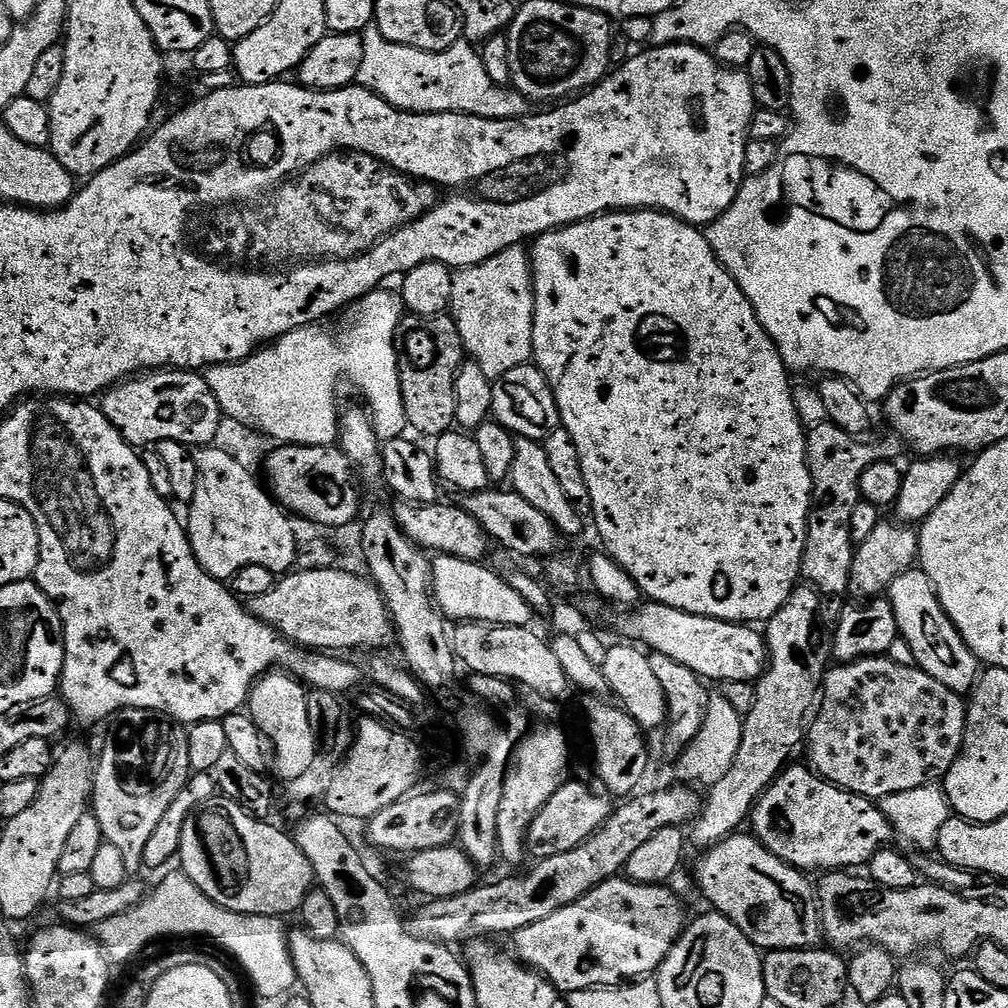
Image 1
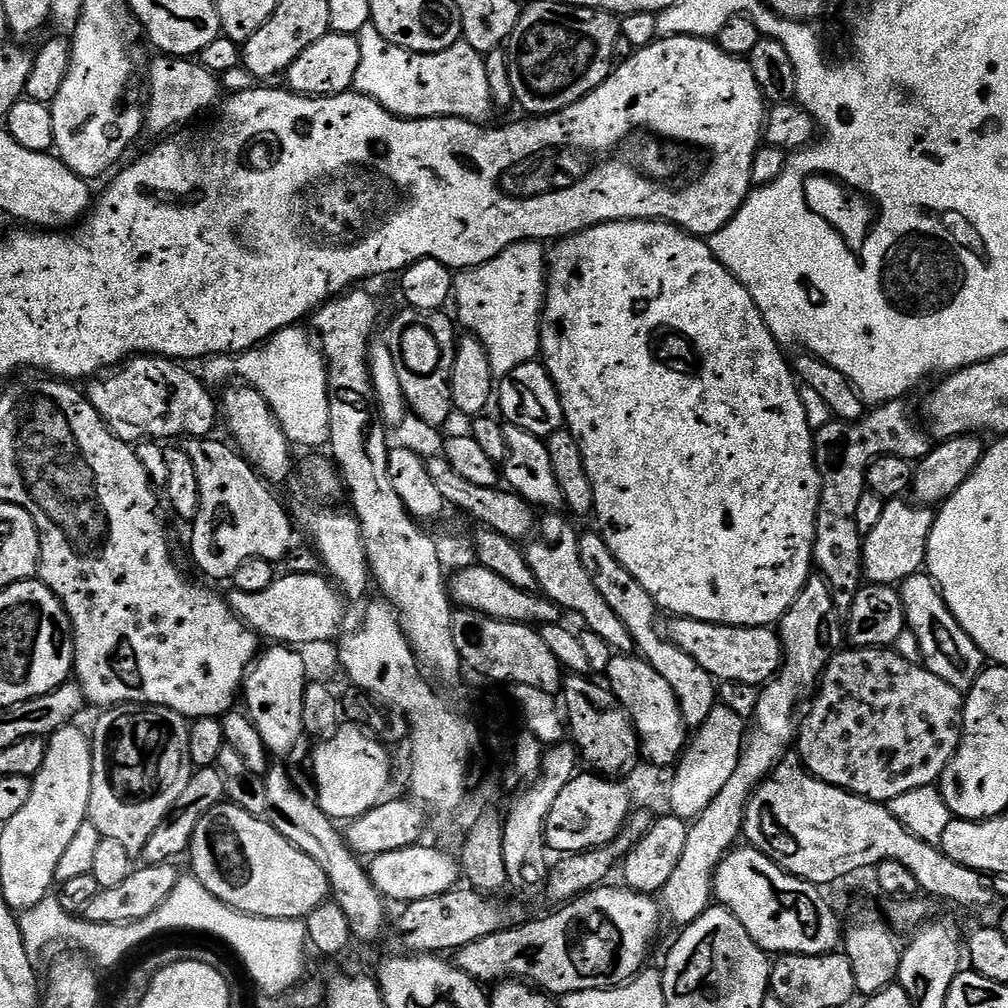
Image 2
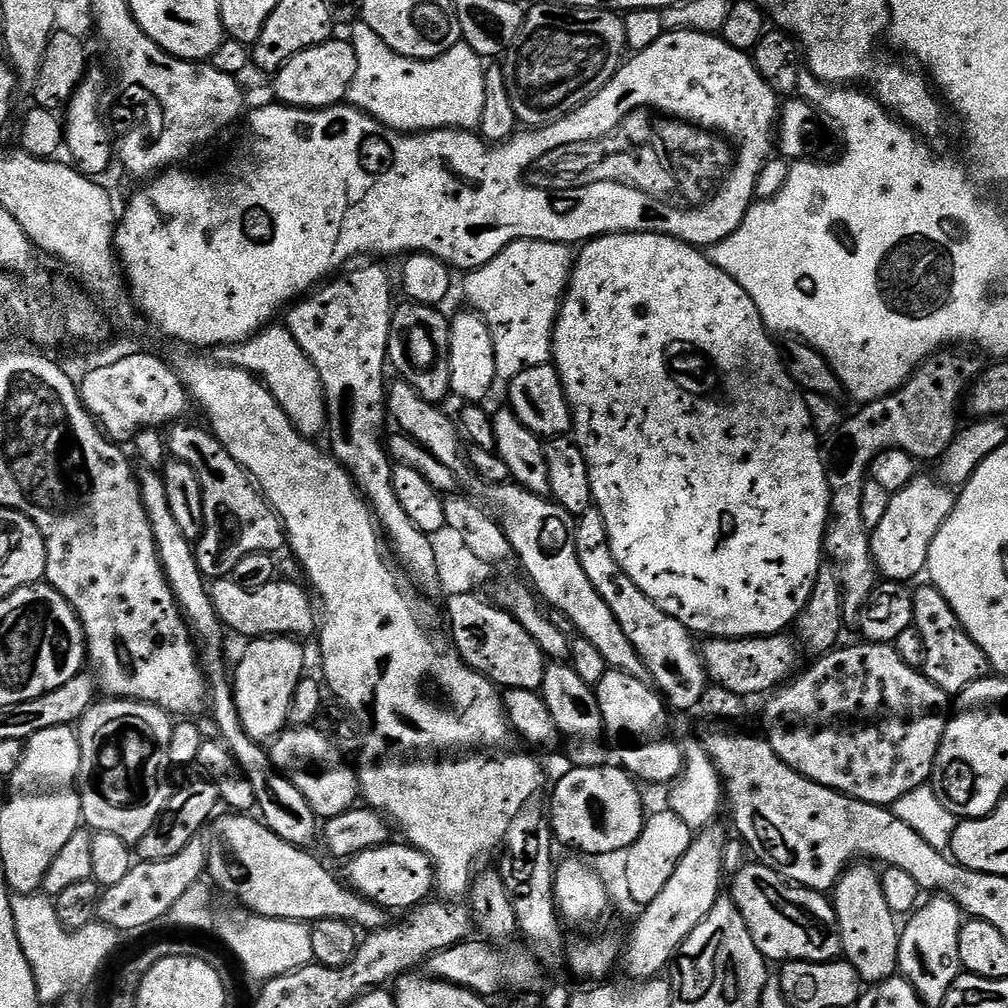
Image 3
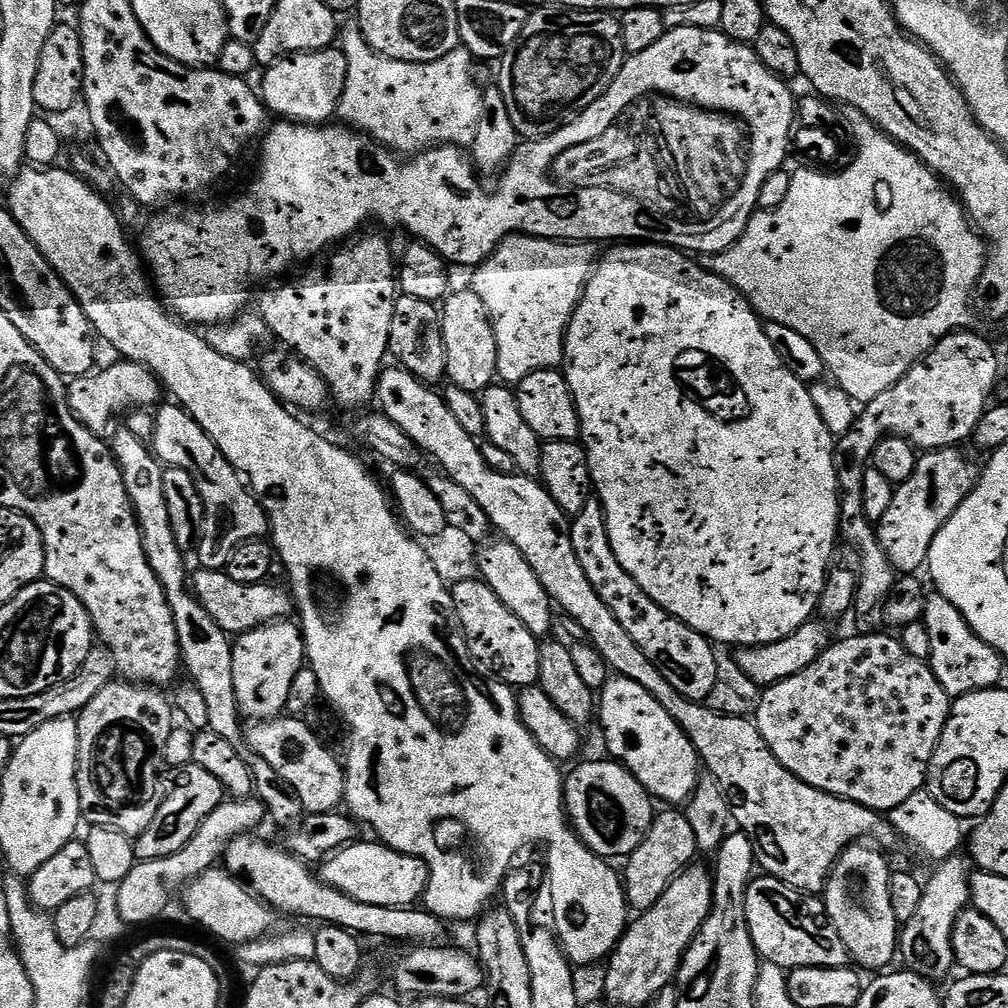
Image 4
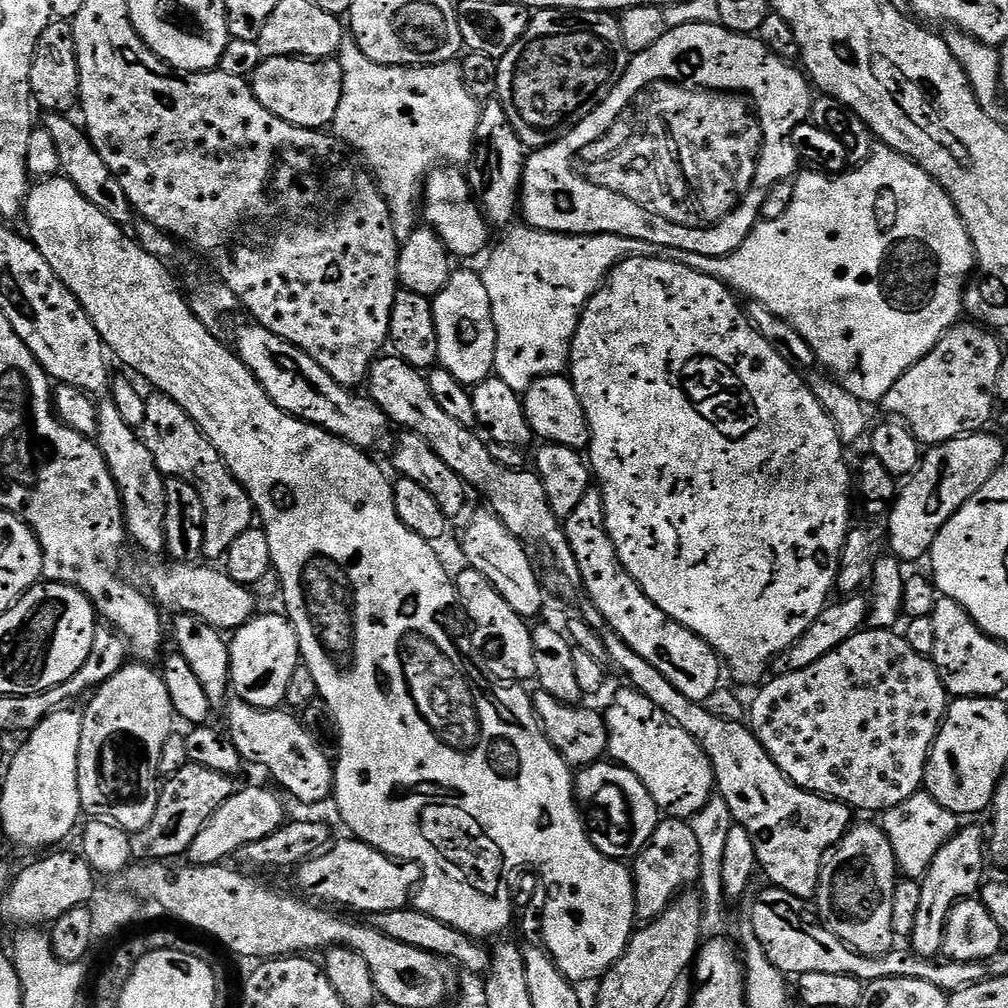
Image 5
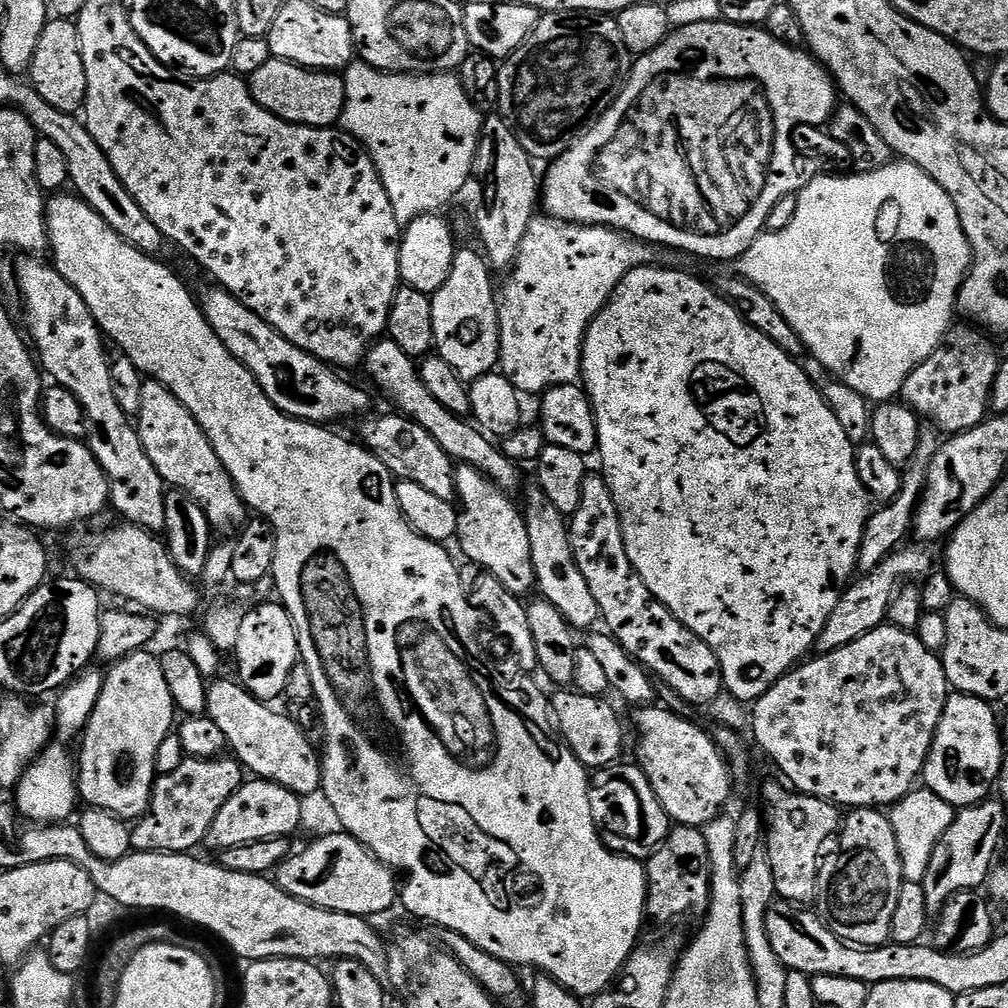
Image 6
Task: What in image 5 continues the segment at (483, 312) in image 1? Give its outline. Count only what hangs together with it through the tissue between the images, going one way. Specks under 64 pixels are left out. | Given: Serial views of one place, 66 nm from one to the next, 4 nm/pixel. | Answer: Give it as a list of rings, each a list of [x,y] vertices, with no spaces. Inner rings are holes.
[[[527,226],[516,227],[509,227],[508,237],[496,249],[491,249],[492,257],[482,268],[482,275],[486,294],[490,294],[490,310],[496,327],[494,375],[502,378],[510,390],[523,394],[538,378],[561,375],[569,367],[580,315],[614,267],[612,244],[616,244],[618,238],[614,234],[563,236]]]

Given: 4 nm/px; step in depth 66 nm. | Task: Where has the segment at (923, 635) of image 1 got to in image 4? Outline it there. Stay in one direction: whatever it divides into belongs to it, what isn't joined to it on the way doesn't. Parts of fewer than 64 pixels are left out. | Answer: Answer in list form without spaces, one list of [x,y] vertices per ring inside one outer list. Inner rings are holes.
[[[938,591],[928,596],[924,607],[924,625],[930,634],[930,663],[938,682],[948,691],[948,695],[955,698],[965,696],[978,690],[997,687],[1004,676],[1006,661],[994,651],[989,644],[982,642],[978,634],[962,618],[958,606],[950,602]]]

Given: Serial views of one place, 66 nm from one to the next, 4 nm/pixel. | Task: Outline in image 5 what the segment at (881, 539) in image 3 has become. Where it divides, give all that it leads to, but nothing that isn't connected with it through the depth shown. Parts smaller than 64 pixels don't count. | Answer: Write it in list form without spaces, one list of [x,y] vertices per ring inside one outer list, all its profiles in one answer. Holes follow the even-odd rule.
[[[988,430],[973,432],[971,436],[959,436],[945,444],[929,447],[921,455],[920,465],[916,467],[916,471],[907,477],[905,484],[908,485],[905,488],[903,485],[899,489],[896,502],[887,513],[888,532],[886,528],[886,540],[888,536],[888,544],[892,547],[890,549],[891,555],[901,562],[920,560],[923,556],[925,559],[931,553],[932,543],[938,538],[942,526],[946,526],[948,519],[967,500],[974,498],[974,494],[978,494],[978,490],[982,490],[982,486],[986,486],[986,482],[990,482],[994,470],[998,470],[1004,455],[1006,455],[1006,448],[1004,448],[1003,442],[998,437],[991,436]]]

